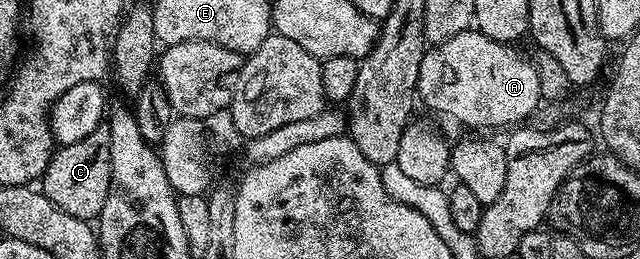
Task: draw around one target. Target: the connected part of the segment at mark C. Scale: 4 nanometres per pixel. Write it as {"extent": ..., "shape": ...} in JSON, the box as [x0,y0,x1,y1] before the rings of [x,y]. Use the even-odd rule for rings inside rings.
{"extent":[40,126,110,222],"shape":[[[101,126],[92,130],[80,142],[61,145],[51,156],[40,178],[40,190],[64,214],[87,222],[97,221],[104,210],[104,202],[110,189],[110,130]]]}

